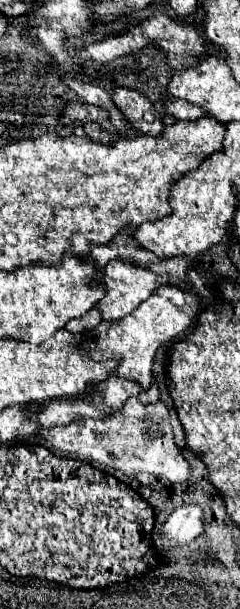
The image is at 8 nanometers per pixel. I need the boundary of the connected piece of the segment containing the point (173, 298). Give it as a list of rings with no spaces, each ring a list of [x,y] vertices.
[[[173,284],[161,286],[151,294],[141,306],[137,306],[131,314],[117,322],[101,322],[93,332],[87,346],[87,356],[93,360],[117,360],[119,366],[113,370],[113,376],[127,378],[137,382],[143,390],[149,390],[153,376],[151,376],[151,364],[153,354],[163,344],[171,342],[175,336],[183,334],[187,326],[193,322],[199,308],[199,300],[195,294],[187,294],[179,290]]]

